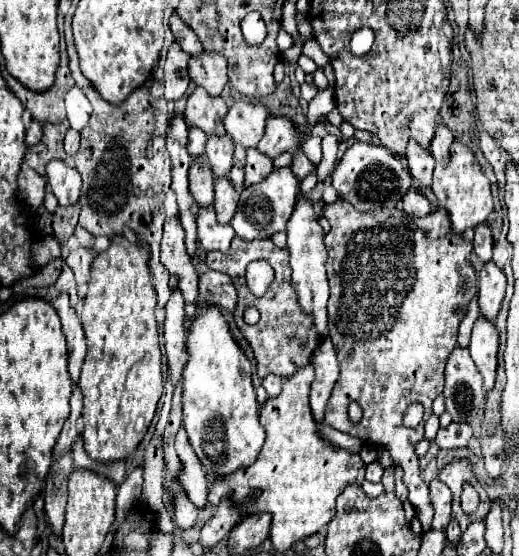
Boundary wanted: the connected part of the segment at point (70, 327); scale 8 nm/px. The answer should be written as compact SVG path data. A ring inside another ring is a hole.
M61 294L55 302L53 302L59 318L61 318L61 326L63 326L63 334L67 338L67 348L69 348L69 374L73 380L73 386L79 380L79 370L81 364L85 360L85 352L87 352L87 344L85 344L85 336L83 336L83 328L79 322L79 316L75 314L75 310L69 304L69 296Z

